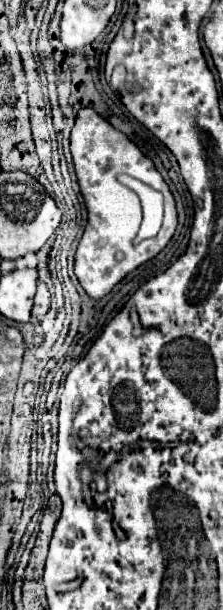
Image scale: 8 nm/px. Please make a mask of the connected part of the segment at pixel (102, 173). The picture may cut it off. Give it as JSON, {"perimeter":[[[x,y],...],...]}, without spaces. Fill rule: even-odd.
{"perimeter":[[[81,108],[77,114],[75,126],[71,130],[71,156],[73,156],[79,188],[89,212],[83,238],[75,254],[75,276],[91,298],[103,298],[131,270],[155,258],[173,238],[177,228],[175,200],[163,176],[155,170],[153,160],[149,160],[125,134],[115,130],[93,108]],[[119,174],[133,176],[165,196],[165,218],[155,238],[133,244],[139,230],[139,198],[133,190],[119,184],[117,180]]]}

